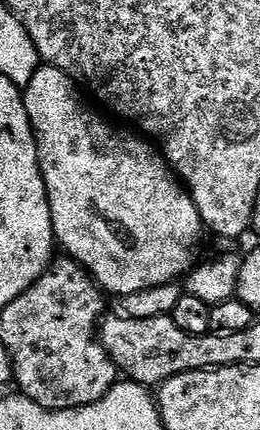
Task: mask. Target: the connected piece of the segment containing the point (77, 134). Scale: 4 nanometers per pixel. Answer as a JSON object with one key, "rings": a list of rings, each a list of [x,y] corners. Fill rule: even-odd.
{"rings":[[[42,66],[35,70],[35,78],[31,78],[31,82],[23,90],[27,118],[33,127],[33,137],[37,143],[37,153],[39,154],[39,166],[43,174],[49,205],[51,206],[53,235],[56,243],[60,247],[62,244],[69,251],[66,253],[76,260],[96,280],[98,288],[110,297],[120,298],[125,295],[139,294],[140,292],[151,290],[153,287],[161,287],[164,284],[180,281],[194,267],[193,251],[196,250],[197,243],[201,240],[201,232],[203,233],[201,215],[195,206],[195,202],[189,196],[185,185],[181,183],[177,173],[169,167],[168,160],[165,159],[158,149],[157,152],[153,149],[156,147],[148,139],[142,138],[140,135],[137,135],[138,137],[132,136],[131,133],[124,132],[123,129],[116,128],[113,124],[108,124],[99,113],[92,112],[81,101],[81,92],[77,88],[80,88],[78,81],[71,79],[63,70]]]}

